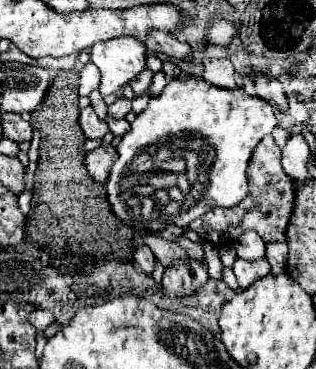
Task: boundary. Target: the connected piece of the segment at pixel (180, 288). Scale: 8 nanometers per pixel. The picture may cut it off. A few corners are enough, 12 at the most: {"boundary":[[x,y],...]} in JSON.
{"boundary":[[188,258],[164,270],[168,296],[194,294],[208,278],[204,260]]}

